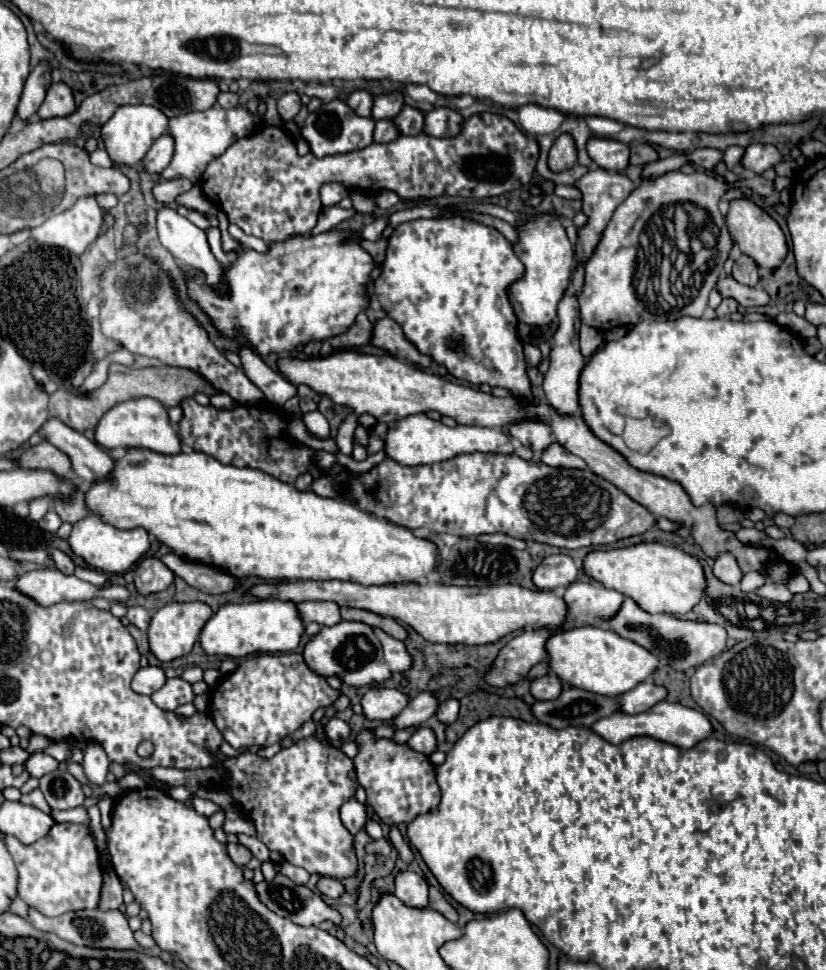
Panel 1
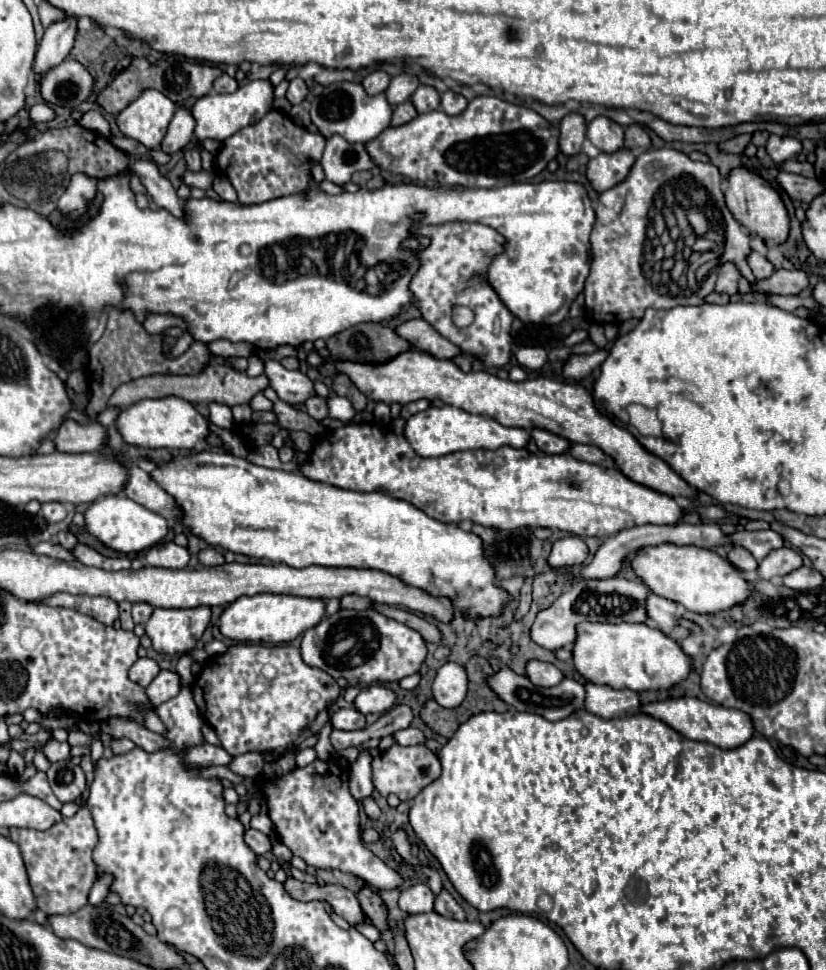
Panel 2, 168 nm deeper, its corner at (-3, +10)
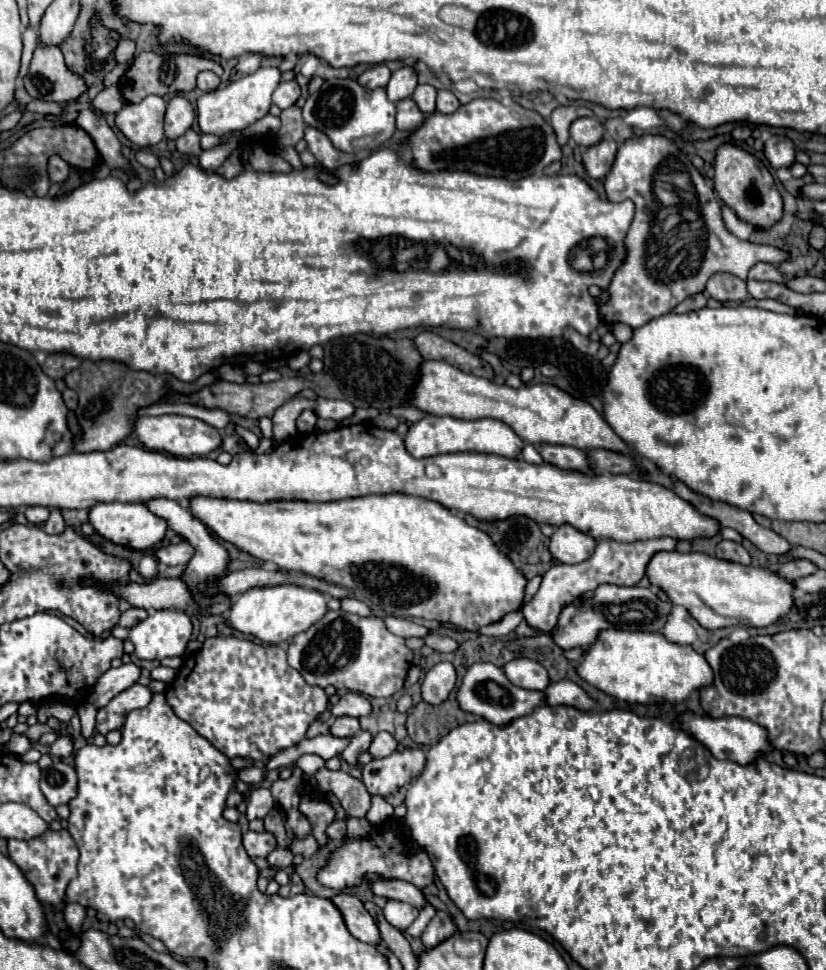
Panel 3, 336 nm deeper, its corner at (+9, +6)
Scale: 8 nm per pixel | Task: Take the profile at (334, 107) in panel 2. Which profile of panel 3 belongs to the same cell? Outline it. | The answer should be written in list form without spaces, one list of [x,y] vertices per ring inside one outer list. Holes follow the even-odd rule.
[[[328,79],[318,93],[312,93],[302,107],[304,123],[324,131],[332,145],[344,153],[362,157],[382,143],[386,143],[396,131],[396,105],[388,101],[386,89],[366,89],[356,79]]]

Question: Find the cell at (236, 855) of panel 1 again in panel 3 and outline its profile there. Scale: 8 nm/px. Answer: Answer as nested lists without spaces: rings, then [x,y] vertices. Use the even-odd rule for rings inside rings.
[[[248,831],[244,835],[244,847],[250,857],[268,857],[268,853],[272,853],[278,847],[278,843],[276,843],[276,837],[268,831],[262,831],[262,833]]]

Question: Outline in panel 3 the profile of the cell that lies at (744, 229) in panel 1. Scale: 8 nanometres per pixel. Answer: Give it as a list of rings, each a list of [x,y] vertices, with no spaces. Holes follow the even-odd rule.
[[[724,143],[716,151],[714,159],[714,191],[718,197],[732,207],[740,219],[754,227],[772,227],[782,217],[782,197],[774,185],[774,179],[766,165],[752,153],[744,151],[734,143]]]

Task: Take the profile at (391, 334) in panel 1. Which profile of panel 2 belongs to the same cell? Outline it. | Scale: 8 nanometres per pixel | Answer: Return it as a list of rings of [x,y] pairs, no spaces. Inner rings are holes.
[[[410,319],[406,323],[400,323],[396,327],[396,333],[398,333],[398,337],[410,341],[420,351],[430,353],[438,359],[452,359],[454,355],[460,353],[460,349],[456,345],[452,345],[438,331],[434,331],[424,319]]]

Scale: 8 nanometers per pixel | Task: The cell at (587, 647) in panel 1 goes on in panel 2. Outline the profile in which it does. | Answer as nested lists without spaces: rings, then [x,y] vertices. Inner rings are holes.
[[[582,623],[572,647],[574,669],[590,683],[614,689],[668,689],[690,673],[690,657],[660,629],[646,623]]]

